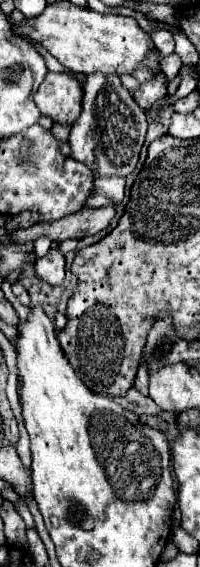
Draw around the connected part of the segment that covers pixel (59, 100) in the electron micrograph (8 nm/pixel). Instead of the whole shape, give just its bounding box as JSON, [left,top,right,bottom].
[35,72,83,126]

